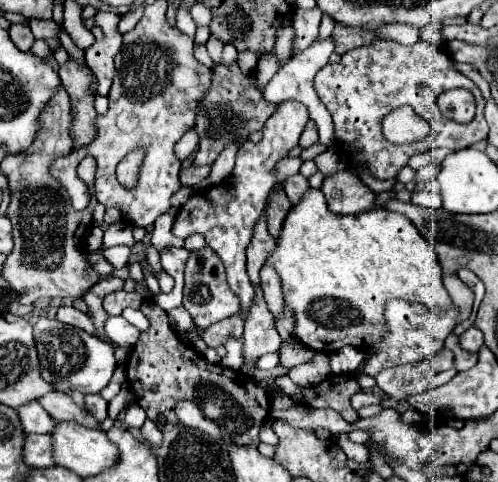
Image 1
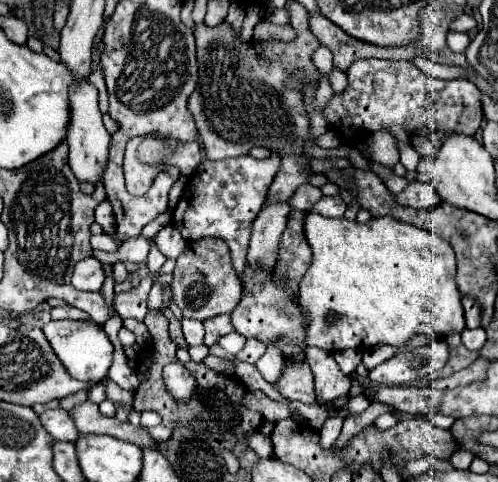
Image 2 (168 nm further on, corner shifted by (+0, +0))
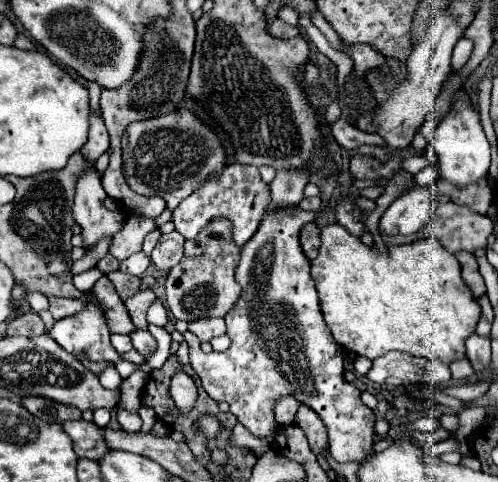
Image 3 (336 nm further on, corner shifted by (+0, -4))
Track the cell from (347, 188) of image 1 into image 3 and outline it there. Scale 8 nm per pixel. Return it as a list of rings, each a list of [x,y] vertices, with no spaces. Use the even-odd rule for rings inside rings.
[[[284,206],[284,208],[278,208],[278,210],[274,210],[274,212],[270,212],[270,214],[266,214],[266,216],[262,218],[262,222],[260,222],[256,234],[248,240],[248,244],[242,246],[242,260],[240,260],[240,264],[238,264],[238,268],[236,268],[236,280],[238,280],[238,284],[242,286],[242,294],[240,294],[238,302],[232,306],[232,310],[224,316],[226,326],[228,326],[228,336],[230,336],[230,340],[232,340],[232,344],[230,344],[230,348],[228,348],[226,352],[210,352],[210,354],[206,354],[206,356],[204,356],[204,352],[196,352],[196,346],[200,346],[200,340],[198,340],[192,332],[186,332],[186,334],[184,334],[184,340],[186,340],[188,346],[190,346],[190,364],[192,364],[192,368],[196,370],[196,374],[200,376],[200,380],[202,380],[202,388],[208,392],[208,396],[210,396],[212,400],[216,400],[216,402],[228,402],[228,404],[230,404],[230,412],[238,418],[238,422],[242,422],[242,424],[248,428],[248,432],[250,432],[252,436],[262,438],[262,436],[268,436],[270,432],[273,432],[277,425],[274,416],[274,404],[276,404],[276,400],[278,400],[280,396],[294,396],[298,402],[310,406],[310,408],[322,418],[322,422],[326,424],[326,428],[328,428],[330,454],[332,454],[332,458],[334,458],[336,462],[364,462],[364,460],[372,454],[372,440],[374,440],[374,422],[376,422],[376,416],[374,416],[374,412],[372,412],[368,406],[362,404],[362,400],[360,400],[360,390],[344,378],[344,358],[342,358],[342,354],[338,354],[338,348],[340,348],[340,346],[336,346],[336,342],[334,342],[334,338],[332,338],[332,334],[330,334],[330,330],[328,330],[328,326],[326,326],[324,320],[322,320],[322,312],[320,312],[320,306],[318,306],[318,292],[316,292],[314,282],[312,282],[312,278],[310,278],[310,260],[308,260],[308,258],[304,256],[304,252],[300,250],[300,228],[302,228],[304,224],[308,224],[308,222],[312,222],[314,218],[316,218],[314,212],[300,210],[298,206]]]

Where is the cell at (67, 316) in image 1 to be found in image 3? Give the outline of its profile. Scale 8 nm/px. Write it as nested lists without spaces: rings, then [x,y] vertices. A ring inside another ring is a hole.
[[[50,296],[50,312],[54,316],[54,320],[60,320],[64,316],[76,314],[82,308],[82,300],[76,298],[60,298],[60,296]]]

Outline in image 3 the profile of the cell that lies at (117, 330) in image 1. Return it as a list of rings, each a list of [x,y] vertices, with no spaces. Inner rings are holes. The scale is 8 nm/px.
[[[112,334],[110,336],[110,342],[114,346],[114,350],[118,354],[126,354],[132,350],[132,342],[130,342],[130,336],[122,336],[122,334]]]

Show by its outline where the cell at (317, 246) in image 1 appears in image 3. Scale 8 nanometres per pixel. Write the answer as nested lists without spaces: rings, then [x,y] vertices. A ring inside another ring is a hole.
[[[338,224],[322,228],[322,246],[318,258],[312,262],[312,280],[316,282],[320,310],[334,340],[358,356],[370,360],[384,352],[398,350],[412,356],[422,356],[432,362],[450,364],[466,358],[464,342],[476,332],[476,324],[482,316],[478,298],[464,284],[460,276],[458,260],[448,254],[438,240],[426,238],[412,244],[404,244],[380,254],[376,248],[368,248]]]

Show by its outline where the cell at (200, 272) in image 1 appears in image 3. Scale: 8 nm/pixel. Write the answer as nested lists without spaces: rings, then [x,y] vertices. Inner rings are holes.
[[[228,220],[208,222],[204,230],[184,244],[184,258],[166,278],[166,300],[176,320],[194,322],[212,316],[224,316],[240,296],[240,284],[234,278],[240,262],[240,248],[232,242],[232,224]]]

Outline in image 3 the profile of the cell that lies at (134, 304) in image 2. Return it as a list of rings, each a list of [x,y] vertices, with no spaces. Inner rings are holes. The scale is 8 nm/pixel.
[[[140,290],[136,296],[128,298],[124,304],[130,312],[132,322],[140,328],[140,330],[148,330],[148,322],[146,322],[146,312],[150,308],[150,304],[156,300],[156,294],[152,290]]]

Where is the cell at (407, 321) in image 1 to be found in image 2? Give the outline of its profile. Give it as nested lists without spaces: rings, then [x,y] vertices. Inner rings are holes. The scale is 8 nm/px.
[[[432,340],[426,346],[418,346],[412,352],[396,354],[394,358],[372,368],[368,378],[378,384],[406,384],[420,380],[434,370],[440,370],[448,360],[446,340]]]

